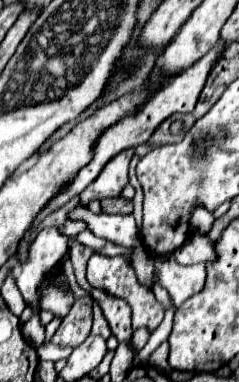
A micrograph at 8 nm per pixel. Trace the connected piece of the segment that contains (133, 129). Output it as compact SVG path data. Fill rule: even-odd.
M219 42L215 48L211 48L201 60L197 60L197 62L195 62L193 66L189 66L185 72L173 76L173 80L171 80L165 88L157 90L145 104L141 104L141 108L139 108L137 112L133 112L133 116L127 116L125 120L113 124L113 128L107 128L107 130L97 138L97 148L93 148L93 160L91 160L85 168L81 168L81 172L77 172L77 176L73 178L73 184L71 184L67 190L57 192L57 196L53 196L53 200L49 200L49 204L45 204L45 208L39 212L39 216L35 218L35 222L31 224L31 228L25 232L25 236L23 236L21 244L19 244L19 250L17 250L17 260L19 260L19 264L25 262L25 256L29 254L29 248L31 248L31 242L33 242L31 236L33 236L33 232L39 228L39 224L41 224L51 212L55 212L57 208L61 208L63 204L67 204L73 196L81 194L81 192L85 190L85 186L89 186L89 184L99 176L99 172L105 168L105 164L107 164L113 156L117 156L119 152L123 152L123 150L127 150L127 148L135 148L135 146L143 144L143 142L147 142L147 140L151 138L151 134L155 132L155 128L157 128L165 118L169 118L171 114L175 114L175 112L191 112L191 110L195 108L197 98L199 98L199 94L201 94L201 90L203 90L203 84L205 84L205 80L207 80L207 74L209 74L209 70L211 70L211 66L215 64L215 60L219 58L221 50L223 50L223 42Z

